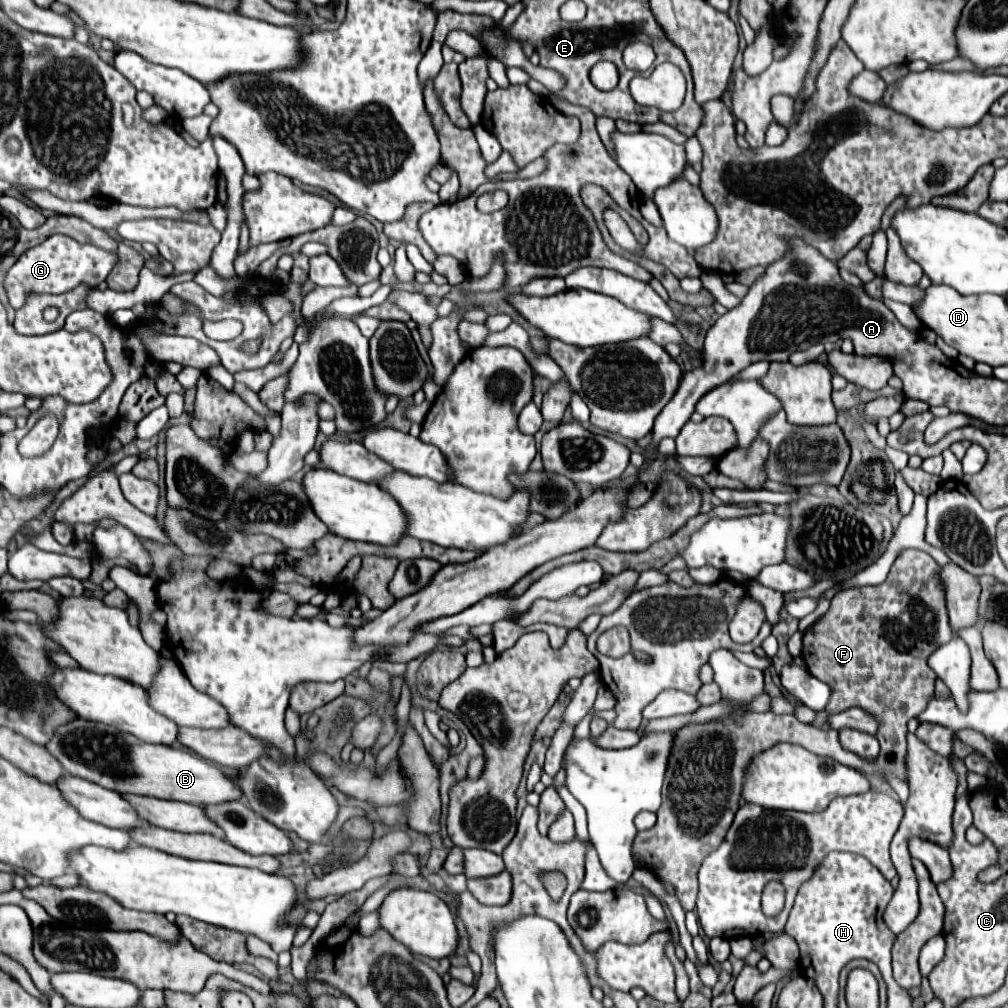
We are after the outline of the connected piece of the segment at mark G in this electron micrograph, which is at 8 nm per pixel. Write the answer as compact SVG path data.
M56 234L18 258L18 262L6 272L4 290L10 306L14 310L20 310L30 294L64 294L80 284L86 284L88 288L98 288L98 284L108 278L116 262L116 252L98 248L94 244L80 244L70 236Z

